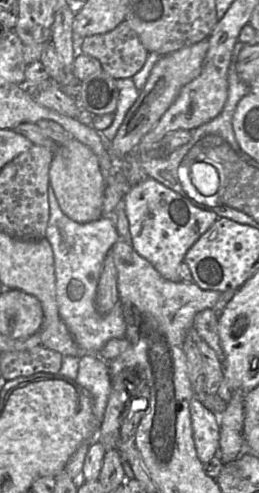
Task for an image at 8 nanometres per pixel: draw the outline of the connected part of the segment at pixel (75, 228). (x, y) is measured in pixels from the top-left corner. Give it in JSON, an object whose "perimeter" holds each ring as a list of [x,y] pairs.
{"perimeter":[[[48,187],[49,221],[45,238],[54,257],[56,300],[59,315],[84,354],[98,355],[112,339],[124,338],[126,332],[122,308],[118,303],[105,315],[97,312],[95,299],[102,266],[107,253],[118,241],[119,235],[110,216],[102,216],[89,223],[77,223],[61,210],[54,191]]]}

